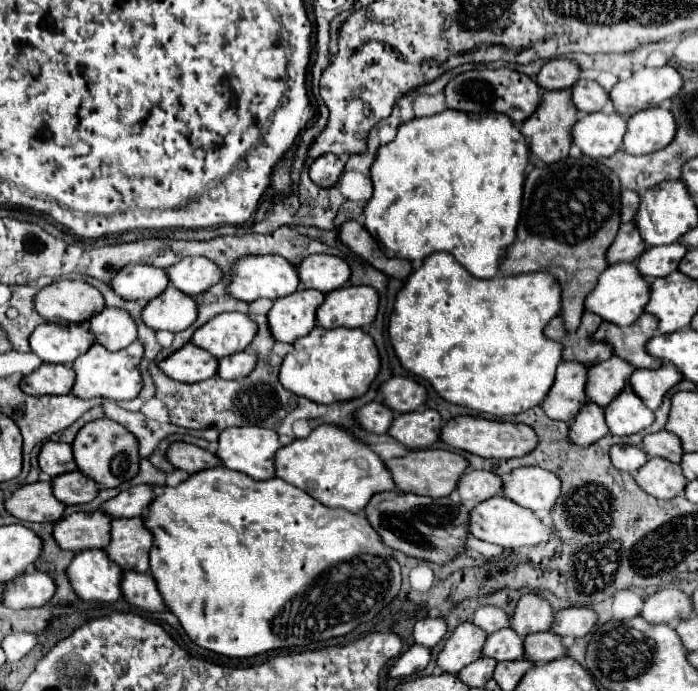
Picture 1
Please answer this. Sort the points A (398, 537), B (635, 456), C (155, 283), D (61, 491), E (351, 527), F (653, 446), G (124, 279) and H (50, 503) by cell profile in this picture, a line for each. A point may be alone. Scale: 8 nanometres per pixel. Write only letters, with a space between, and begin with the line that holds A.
A
B
C G
D
E
F
H

